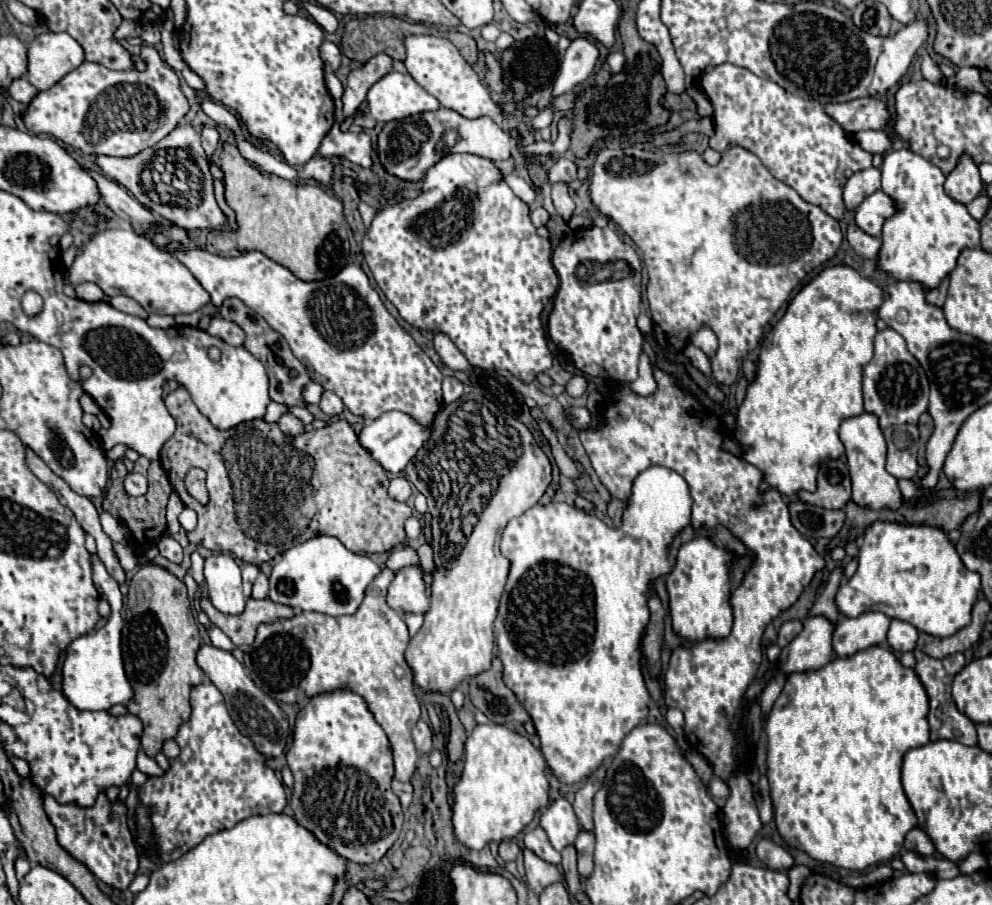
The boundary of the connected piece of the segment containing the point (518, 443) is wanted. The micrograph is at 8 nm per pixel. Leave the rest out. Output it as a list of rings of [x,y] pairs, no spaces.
[[[465,393],[439,411],[431,439],[407,465],[405,473],[417,491],[427,497],[435,553],[431,607],[425,613],[423,627],[409,641],[405,655],[415,673],[415,683],[423,691],[451,693],[465,677],[491,667],[495,645],[493,621],[497,617],[497,605],[511,567],[507,557],[499,551],[499,539],[507,521],[537,505],[547,491],[551,483],[551,461],[521,421],[501,415],[501,411],[487,405],[487,399],[479,393]]]

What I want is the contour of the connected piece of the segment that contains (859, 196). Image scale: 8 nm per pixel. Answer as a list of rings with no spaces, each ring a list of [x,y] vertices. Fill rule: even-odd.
[[[869,167],[853,173],[843,189],[845,209],[855,211],[859,203],[863,203],[863,199],[875,193],[877,189],[881,189],[881,171],[877,167]]]

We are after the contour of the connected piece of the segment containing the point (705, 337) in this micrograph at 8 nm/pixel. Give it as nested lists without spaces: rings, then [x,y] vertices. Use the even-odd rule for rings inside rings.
[[[699,327],[699,331],[695,331],[689,341],[693,345],[701,347],[707,353],[707,357],[713,357],[715,351],[717,351],[717,337],[709,327]]]

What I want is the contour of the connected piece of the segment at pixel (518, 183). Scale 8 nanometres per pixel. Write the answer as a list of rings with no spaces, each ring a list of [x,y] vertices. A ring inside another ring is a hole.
[[[505,169],[505,181],[507,181],[507,185],[515,191],[515,195],[521,197],[525,203],[533,203],[533,201],[535,201],[537,191],[535,191],[535,187],[533,187],[531,183],[523,181],[521,177],[517,177],[515,173],[511,173],[511,171],[507,171],[507,169]]]

